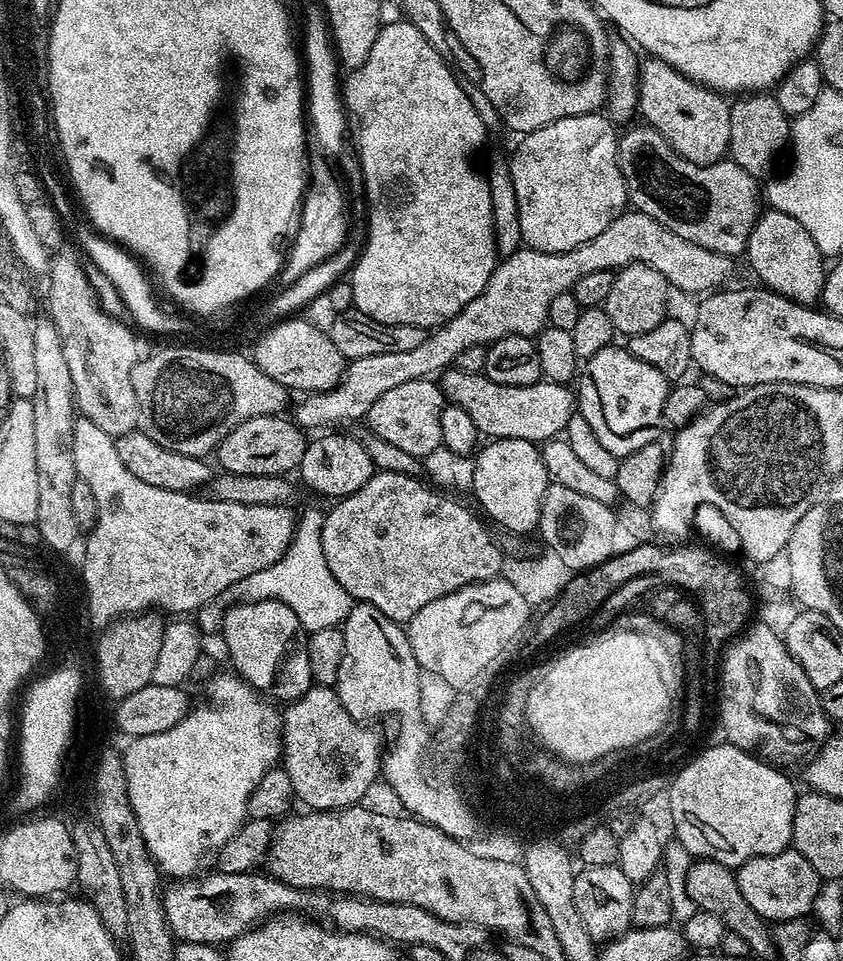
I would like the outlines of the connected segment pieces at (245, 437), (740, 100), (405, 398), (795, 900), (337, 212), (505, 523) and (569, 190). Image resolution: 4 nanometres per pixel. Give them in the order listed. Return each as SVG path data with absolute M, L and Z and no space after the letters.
M287 415L259 416L246 418L216 447L214 460L223 471L234 474L266 474L267 476L288 476L299 469L302 454L306 454L310 443L305 429Z
M740 94L731 101L728 151L731 160L750 175L757 178L767 177L767 172L775 166L776 159L783 152L785 155L791 135L790 117L784 113L782 106L778 106L775 95Z
M435 379L402 382L402 386L394 386L394 390L386 390L386 394L382 394L382 398L378 398L374 406L370 406L366 424L386 443L414 457L423 458L441 445L442 431L439 418L445 404L446 397L441 385Z
M795 850L748 860L736 872L736 881L746 902L750 902L756 913L769 922L807 917L807 912L815 906L816 895L822 887L821 878L814 866L810 866L801 852Z
M316 154L316 157L313 160L311 157L309 161L310 177L304 199L298 209L298 227L294 232L296 241L293 242L292 248L290 244L290 251L281 267L278 277L281 285L287 286L298 282L298 278L302 278L306 270L310 270L338 251L348 237L350 221L346 213L346 194L337 173L334 170L334 173L332 172L326 161L327 157L322 154Z
M522 438L489 439L485 444L479 449L480 457L477 455L474 460L470 489L480 503L479 511L508 532L535 533L540 523L542 498L550 483L540 448L533 441Z
M594 111L581 116L562 118L558 122L550 122L538 130L519 137L520 145L517 146L516 153L511 153L510 163L512 165L512 177L514 178L514 194L518 194L518 222L522 222L522 238L527 247L537 248L543 252L565 252L574 246L582 246L582 242L590 242L590 238L598 238L598 234L602 234L602 230L606 230L606 226L610 226L610 222L617 220L621 212L625 211L626 205L629 203L628 187L620 169L618 132L612 128L616 129L613 121L607 115Z

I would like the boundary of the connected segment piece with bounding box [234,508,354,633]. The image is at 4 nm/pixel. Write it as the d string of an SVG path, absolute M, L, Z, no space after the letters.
M308 508L297 517L295 534L291 544L274 564L257 574L250 574L239 581L235 595L243 601L278 600L298 614L305 631L317 632L320 629L339 627L348 616L354 603L349 592L338 585L326 563L322 547L323 509Z

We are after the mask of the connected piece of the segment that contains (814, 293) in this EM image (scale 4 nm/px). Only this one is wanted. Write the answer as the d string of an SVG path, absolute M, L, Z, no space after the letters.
M775 210L761 211L748 239L747 260L760 279L757 281L779 296L812 306L824 295L826 258L818 250L818 242L810 238L806 226L802 226L798 218L790 218L790 214Z

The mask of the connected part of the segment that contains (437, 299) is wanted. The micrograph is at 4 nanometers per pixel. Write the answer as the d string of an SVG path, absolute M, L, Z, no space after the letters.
M398 18L393 24L385 23L380 29L378 38L374 38L374 46L370 46L370 54L366 62L362 62L360 68L351 69L347 75L348 81L345 79L342 84L342 97L351 119L353 121L356 119L360 123L358 155L361 170L364 172L364 194L368 206L366 239L362 251L356 257L356 263L350 269L352 302L362 314L374 318L374 322L409 324L431 330L454 318L454 314L458 314L474 298L478 298L486 282L490 282L492 272L498 263L488 177L481 169L480 172L476 169L476 155L484 144L486 131L481 119L478 118L477 111L471 106L466 92L456 81L456 72L450 67L449 61L441 57L438 50L422 36L421 31L404 18Z

